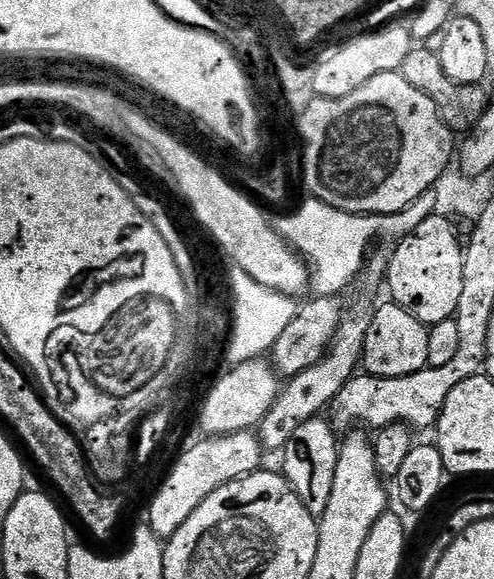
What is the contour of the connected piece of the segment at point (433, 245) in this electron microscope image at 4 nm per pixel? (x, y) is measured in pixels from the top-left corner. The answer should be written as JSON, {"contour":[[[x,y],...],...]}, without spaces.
{"contour":[[[436,215],[428,217],[413,233],[407,234],[406,237],[400,238],[396,242],[397,250],[392,250],[389,259],[389,275],[387,286],[392,304],[403,307],[419,323],[426,327],[435,323],[443,323],[450,320],[456,314],[459,307],[459,298],[463,295],[463,263],[465,254],[463,252],[463,241],[457,238],[457,233],[453,230],[454,222],[448,217],[438,217]]]}

